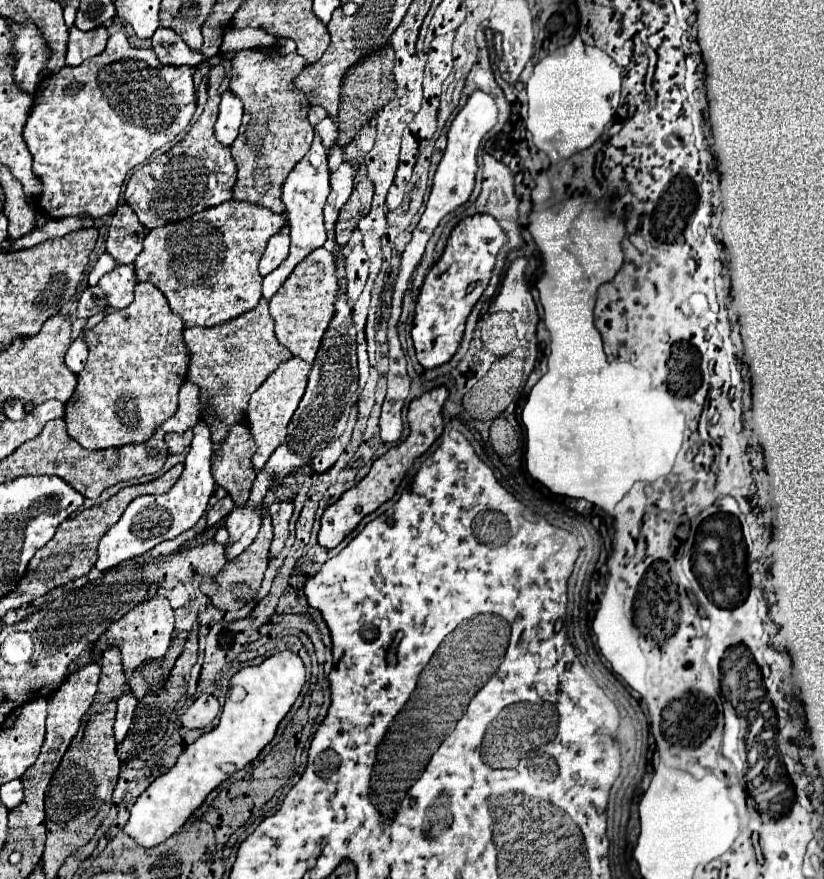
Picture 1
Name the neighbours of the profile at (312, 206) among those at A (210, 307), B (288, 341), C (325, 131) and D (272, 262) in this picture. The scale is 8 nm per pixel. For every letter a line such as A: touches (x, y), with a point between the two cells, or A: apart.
A: touches (261, 286)
B: touches (293, 269)
C: touches (321, 141)
D: touches (284, 260)

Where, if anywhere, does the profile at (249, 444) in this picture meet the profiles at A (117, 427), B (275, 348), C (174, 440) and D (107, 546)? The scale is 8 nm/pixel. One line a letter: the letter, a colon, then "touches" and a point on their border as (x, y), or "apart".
A: apart
B: touches (228, 434)
C: apart
D: touches (211, 469)

